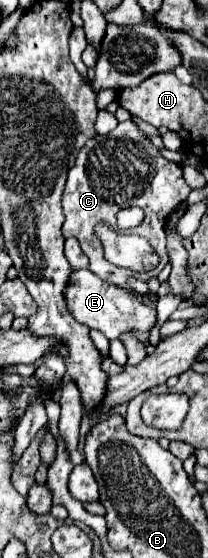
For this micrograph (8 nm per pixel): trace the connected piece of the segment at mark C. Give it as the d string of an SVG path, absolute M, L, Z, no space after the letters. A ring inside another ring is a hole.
M133 121L119 123L111 133L107 135L95 135L91 137L83 149L77 155L75 165L69 171L67 185L63 191L63 237L75 237L83 249L83 253L89 257L89 269L105 279L107 283L125 287L129 279L141 279L147 281L151 277L157 277L157 273L169 263L167 249L165 249L165 237L163 237L163 221L167 219L167 213L179 205L179 201L185 201L189 195L189 185L183 181L181 167L163 159L159 149L149 143L149 139L135 127ZM125 207L141 207L145 211L145 219L141 225L131 229L129 233L137 233L151 241L153 249L159 253L161 261L155 269L151 269L149 275L143 277L143 273L135 273L126 269L119 269L105 261L103 249L99 249L99 241L95 241L93 227L101 221L109 223L111 227L117 225L115 215L119 209Z

